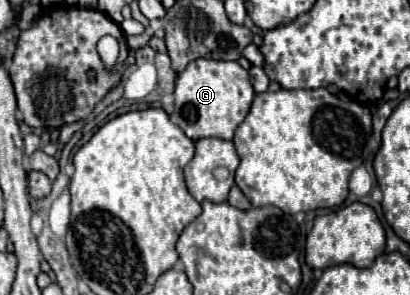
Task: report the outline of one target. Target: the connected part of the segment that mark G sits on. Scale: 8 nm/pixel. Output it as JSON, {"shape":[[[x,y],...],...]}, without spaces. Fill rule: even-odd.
{"shape":[[[199,58],[195,62],[189,62],[189,66],[177,76],[175,110],[171,114],[171,122],[177,124],[193,142],[201,138],[231,140],[237,126],[249,114],[253,98],[255,90],[249,72],[237,62],[217,62]]]}

